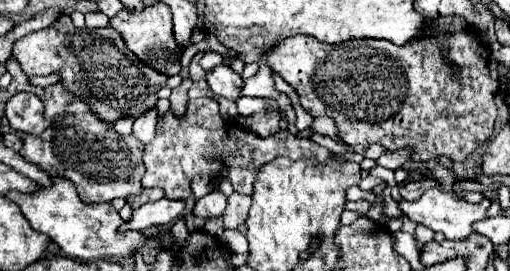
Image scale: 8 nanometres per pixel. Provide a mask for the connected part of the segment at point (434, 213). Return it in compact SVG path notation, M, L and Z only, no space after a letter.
M429 188L419 200L415 200L415 202L401 200L399 206L401 206L403 214L409 216L409 220L419 222L419 224L431 228L433 232L441 232L447 240L461 242L461 240L465 240L467 236L473 234L473 224L477 220L485 220L487 218L489 204L491 204L491 200L487 196L479 204L469 204L469 202L461 200L459 196L455 196L453 192L441 192L437 188Z

